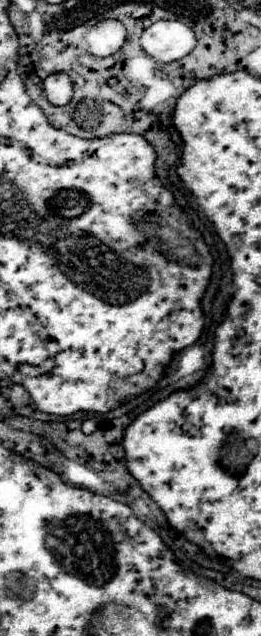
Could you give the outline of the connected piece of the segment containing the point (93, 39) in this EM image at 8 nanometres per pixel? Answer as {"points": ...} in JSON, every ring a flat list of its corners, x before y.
{"points":[[106,19,90,27,84,37,84,47,94,57,108,57,116,53,126,39,126,29,116,19]]}

